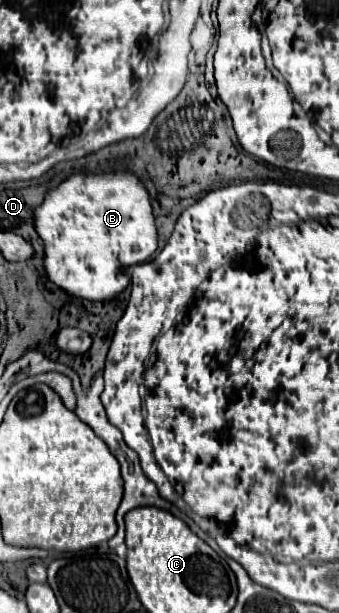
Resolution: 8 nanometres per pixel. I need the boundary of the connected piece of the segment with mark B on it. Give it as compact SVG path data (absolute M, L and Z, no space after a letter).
M130 173L112 175L72 175L52 189L44 203L36 207L36 231L44 243L44 269L50 281L74 297L90 301L106 301L116 297L128 285L128 269L144 263L158 247L158 235L152 217L152 205L144 185Z

